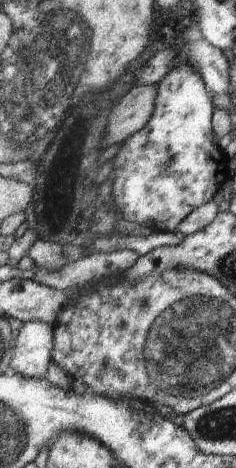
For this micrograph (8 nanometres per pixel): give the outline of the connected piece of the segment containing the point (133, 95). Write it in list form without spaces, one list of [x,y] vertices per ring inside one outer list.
[[[135,86],[128,92],[121,104],[112,108],[115,112],[110,115],[111,128],[107,134],[107,144],[124,142],[129,136],[143,130],[153,118],[159,86]]]

